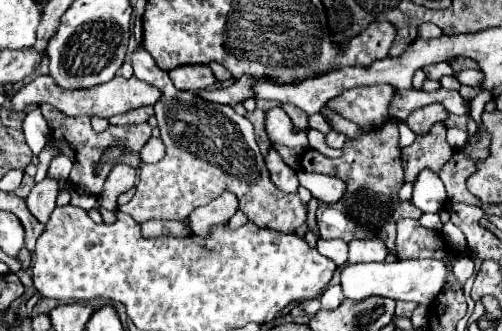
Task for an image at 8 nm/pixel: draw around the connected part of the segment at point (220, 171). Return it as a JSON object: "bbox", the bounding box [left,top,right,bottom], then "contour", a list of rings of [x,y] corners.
{"bbox":[120,49,308,233],"contour":[[[136,49],[132,55],[132,67],[134,75],[142,81],[152,83],[162,91],[162,97],[154,105],[156,119],[158,119],[158,129],[160,129],[160,139],[166,143],[166,155],[158,163],[144,163],[140,161],[140,181],[136,185],[136,195],[128,205],[122,205],[120,211],[128,213],[130,217],[164,217],[164,219],[178,219],[186,221],[188,215],[216,197],[220,197],[224,191],[230,191],[238,197],[240,201],[240,211],[246,213],[248,221],[256,223],[262,229],[274,229],[280,233],[296,233],[304,223],[308,215],[308,203],[302,203],[298,193],[282,193],[270,179],[268,169],[264,165],[262,153],[258,149],[258,141],[254,135],[252,123],[244,117],[238,115],[230,105],[220,105],[220,103],[210,103],[198,97],[196,93],[190,91],[180,91],[172,85],[172,79],[168,71],[160,69],[152,55],[144,49]]]}

